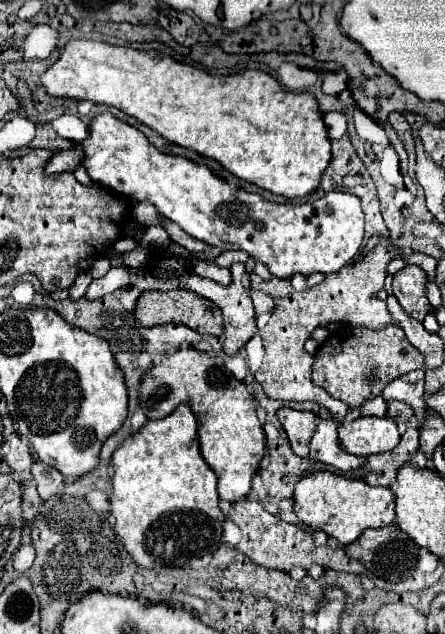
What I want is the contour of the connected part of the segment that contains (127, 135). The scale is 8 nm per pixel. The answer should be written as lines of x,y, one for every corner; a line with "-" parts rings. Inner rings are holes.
105,112
91,120
89,136
81,142
83,160
81,164
87,168
93,182
105,184
107,188
129,196
137,202
151,202
159,214
167,216
175,224
179,224
189,236
217,246
221,252
227,250
245,250
257,262
263,262
273,276
277,278
291,278
293,274
301,272
305,276
323,272
331,274
345,266
357,250
361,248
363,240
363,210
361,200
347,192
329,192
325,198
315,200
313,204
275,204
265,200
261,194
251,194
247,190
233,190
221,178
217,178
211,168
203,164
195,164
183,156
171,156
159,152
153,144
147,142
145,134
137,128
121,122
113,114

